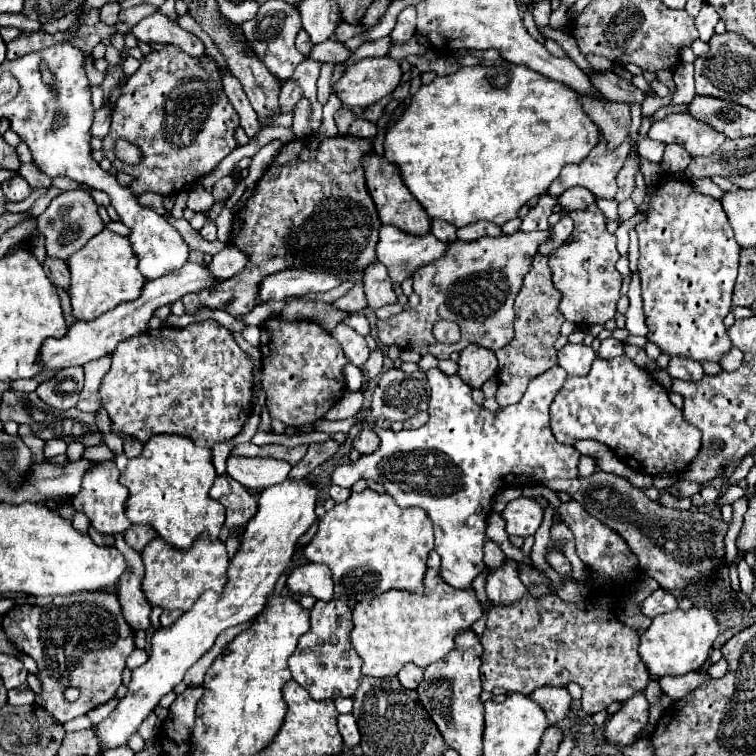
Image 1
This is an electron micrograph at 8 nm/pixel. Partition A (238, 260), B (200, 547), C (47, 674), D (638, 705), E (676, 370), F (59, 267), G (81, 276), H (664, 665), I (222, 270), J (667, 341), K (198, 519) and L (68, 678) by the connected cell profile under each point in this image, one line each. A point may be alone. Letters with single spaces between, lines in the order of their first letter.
A I
B
C L
D
E
F
G
H
J
K

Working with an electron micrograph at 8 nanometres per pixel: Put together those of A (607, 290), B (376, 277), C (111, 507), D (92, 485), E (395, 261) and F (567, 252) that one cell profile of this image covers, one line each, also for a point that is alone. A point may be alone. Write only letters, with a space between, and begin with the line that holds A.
A F
B
C D
E

